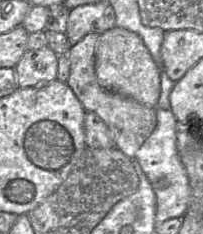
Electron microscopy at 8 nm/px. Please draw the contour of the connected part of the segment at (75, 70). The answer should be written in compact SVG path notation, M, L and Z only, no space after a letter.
M94 32L88 33L77 43L72 43L68 52L70 75L66 82L84 109L96 113L107 125L114 145L132 159L156 127L156 108L148 107L130 97L109 91L98 83L95 70L95 49L99 36Z

